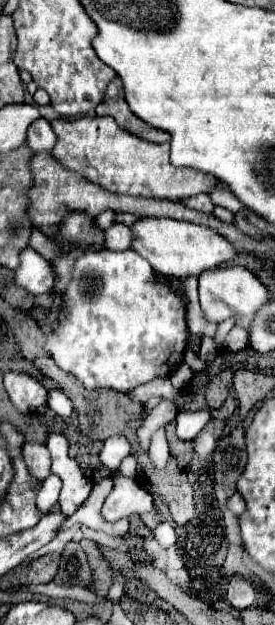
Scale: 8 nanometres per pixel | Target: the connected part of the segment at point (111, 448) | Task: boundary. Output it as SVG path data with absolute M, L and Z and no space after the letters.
M122 433L120 435L114 435L114 437L108 437L104 441L104 449L100 453L100 461L110 471L110 477L114 477L118 473L120 461L130 453L130 449L132 449L130 447L130 441Z

